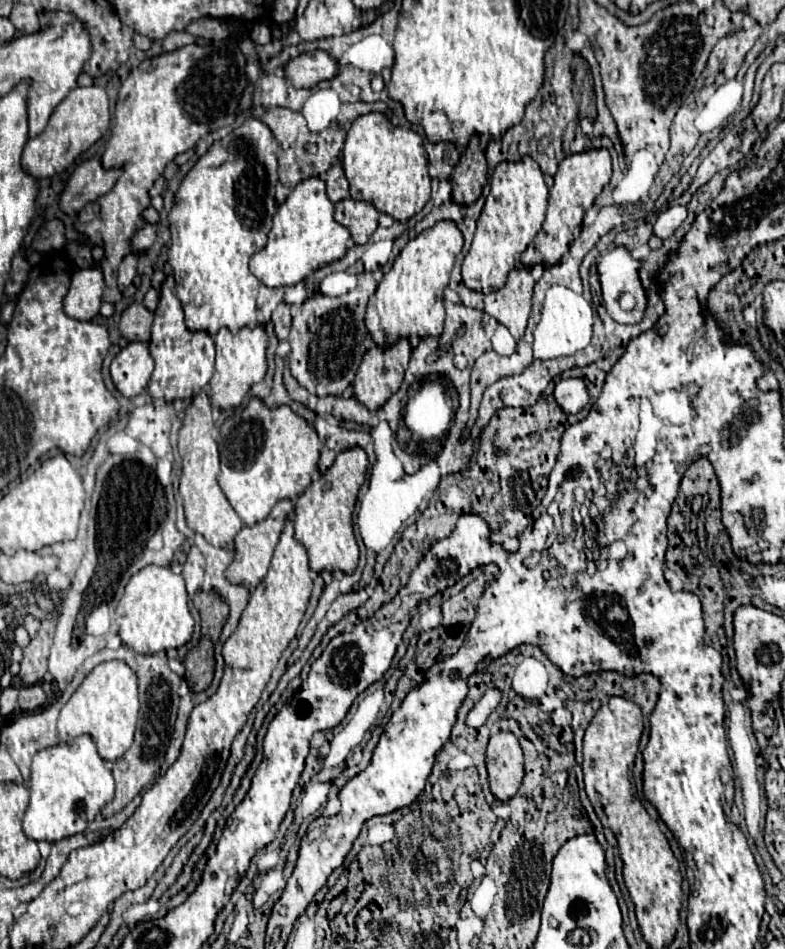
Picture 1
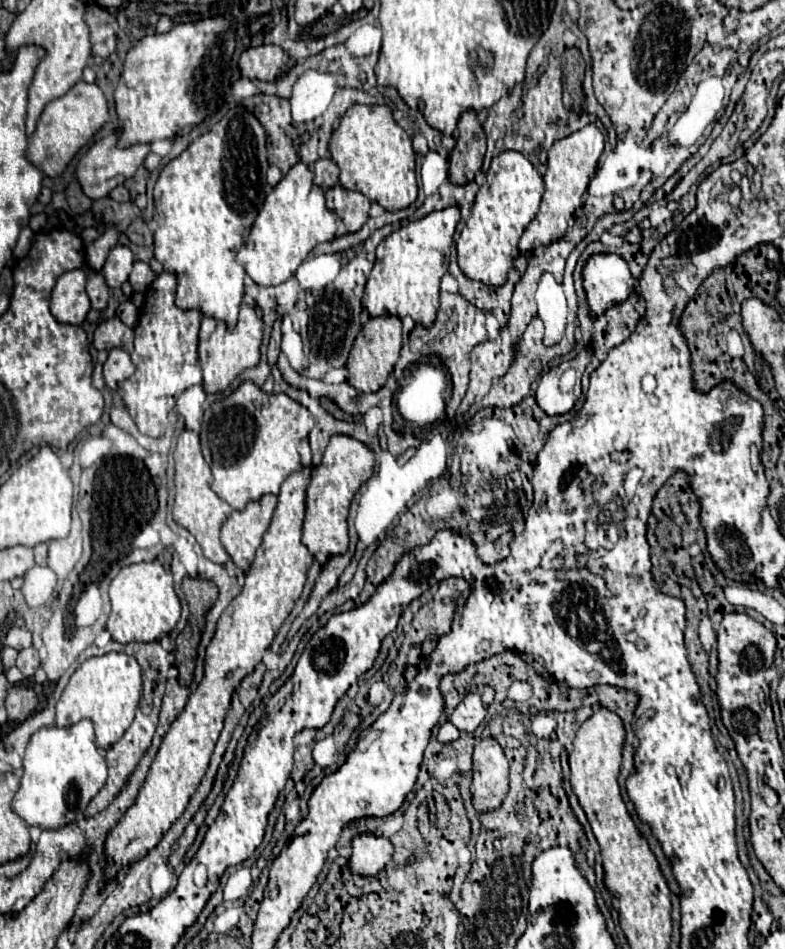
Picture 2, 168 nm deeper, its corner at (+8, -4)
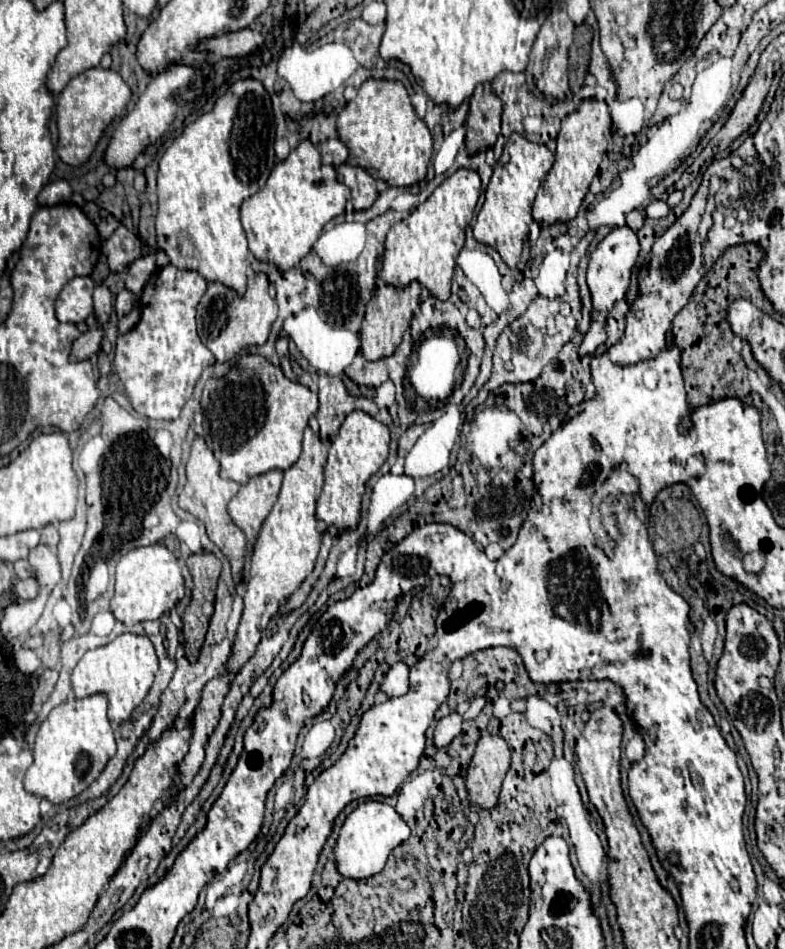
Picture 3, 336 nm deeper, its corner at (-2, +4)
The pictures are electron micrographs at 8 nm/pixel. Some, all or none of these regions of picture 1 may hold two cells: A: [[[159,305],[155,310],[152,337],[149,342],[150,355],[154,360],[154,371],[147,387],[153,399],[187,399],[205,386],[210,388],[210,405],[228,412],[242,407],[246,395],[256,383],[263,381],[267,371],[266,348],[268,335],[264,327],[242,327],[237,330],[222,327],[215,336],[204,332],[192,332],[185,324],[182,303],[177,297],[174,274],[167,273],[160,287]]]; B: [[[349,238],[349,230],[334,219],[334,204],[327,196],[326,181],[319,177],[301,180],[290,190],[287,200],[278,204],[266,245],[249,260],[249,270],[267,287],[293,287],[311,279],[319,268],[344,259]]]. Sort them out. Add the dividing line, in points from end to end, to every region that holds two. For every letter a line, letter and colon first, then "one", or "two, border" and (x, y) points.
A: two, border (212, 336), (215, 361), (208, 385)
B: one

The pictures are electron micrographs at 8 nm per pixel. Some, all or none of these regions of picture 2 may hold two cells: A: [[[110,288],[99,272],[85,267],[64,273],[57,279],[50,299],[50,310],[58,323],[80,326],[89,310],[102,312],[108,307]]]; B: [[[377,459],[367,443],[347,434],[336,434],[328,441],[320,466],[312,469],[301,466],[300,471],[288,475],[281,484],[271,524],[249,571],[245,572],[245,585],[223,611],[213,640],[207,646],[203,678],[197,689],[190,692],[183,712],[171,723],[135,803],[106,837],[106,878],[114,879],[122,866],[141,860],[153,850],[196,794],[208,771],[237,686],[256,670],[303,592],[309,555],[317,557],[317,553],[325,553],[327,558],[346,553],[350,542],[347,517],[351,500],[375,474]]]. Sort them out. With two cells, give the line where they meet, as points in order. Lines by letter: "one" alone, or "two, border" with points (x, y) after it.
A: two, border (89, 272), (86, 278), (85, 291), (91, 307)
B: two, border (312, 469), (309, 484), (305, 491), (305, 511), (301, 528), (301, 542), (310, 553)

